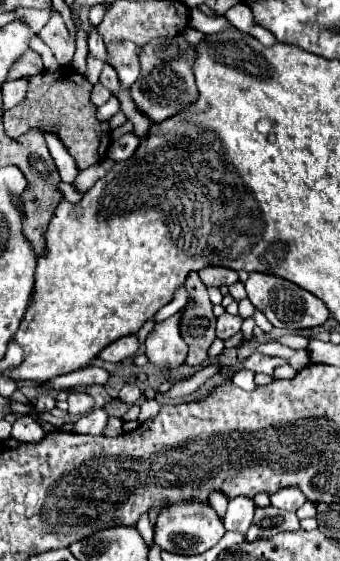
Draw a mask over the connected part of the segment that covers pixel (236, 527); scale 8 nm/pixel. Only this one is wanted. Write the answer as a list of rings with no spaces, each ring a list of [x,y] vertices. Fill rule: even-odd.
[[[237,496],[237,498],[229,500],[227,514],[225,514],[225,520],[223,520],[225,530],[245,534],[245,530],[249,530],[251,522],[253,522],[253,514],[255,514],[255,502],[251,498]]]

